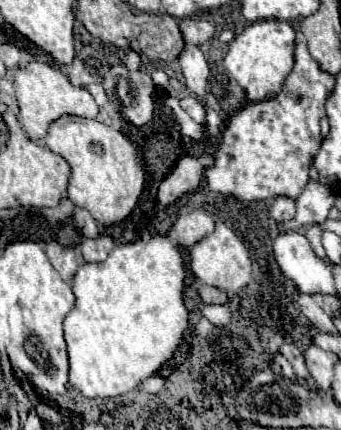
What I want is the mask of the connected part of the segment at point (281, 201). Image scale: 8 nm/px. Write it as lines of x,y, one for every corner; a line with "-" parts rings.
284,196
274,200
274,204
270,208
270,218
272,220
276,220
276,222
288,222
294,216
296,216
296,204
294,204
294,200
284,198

